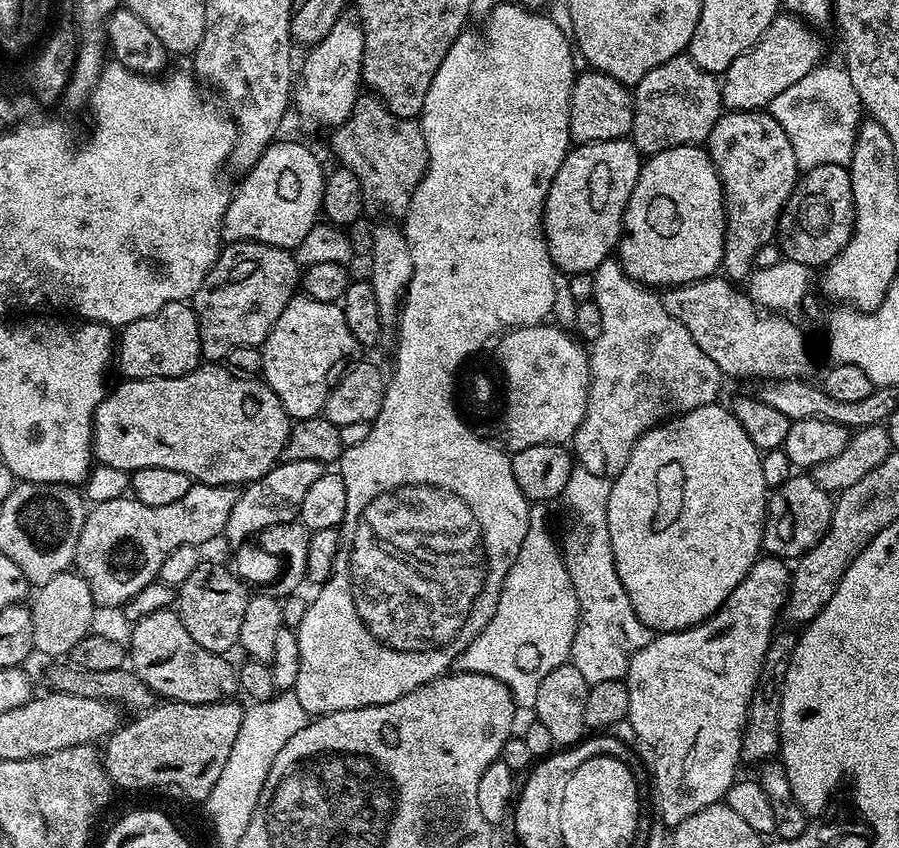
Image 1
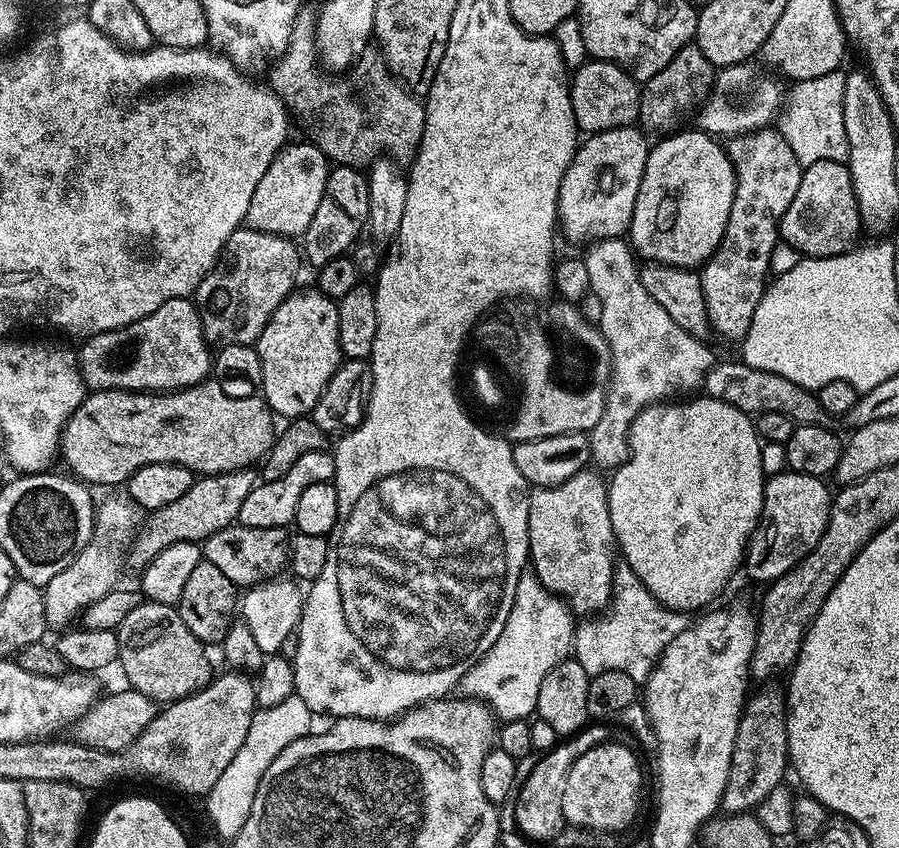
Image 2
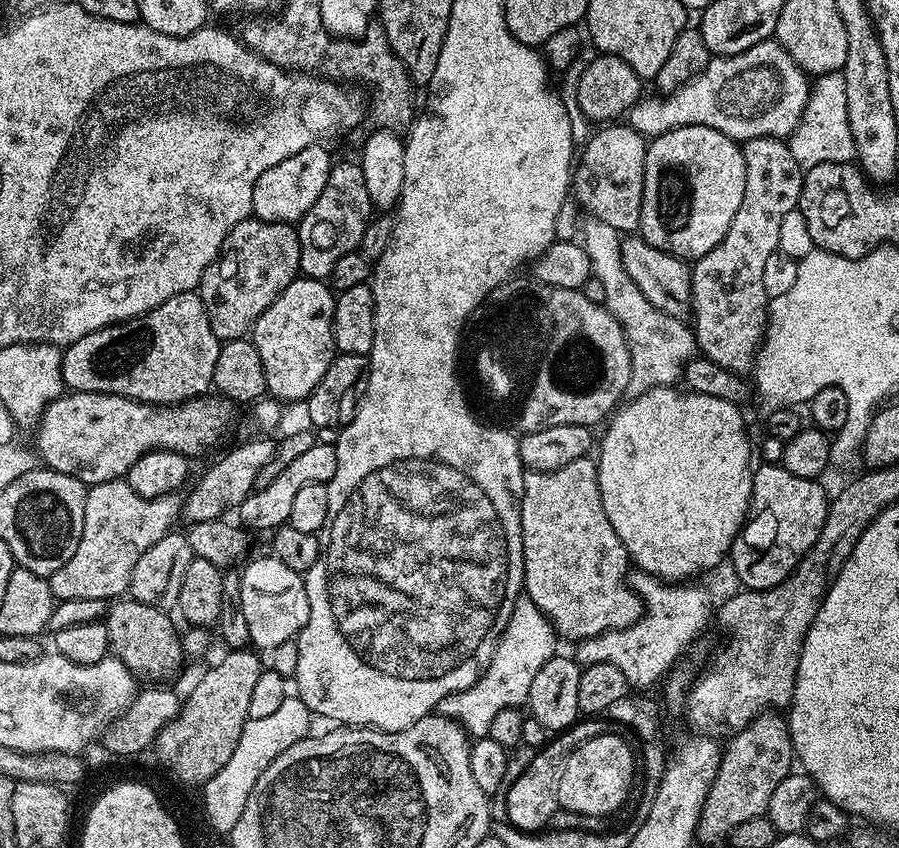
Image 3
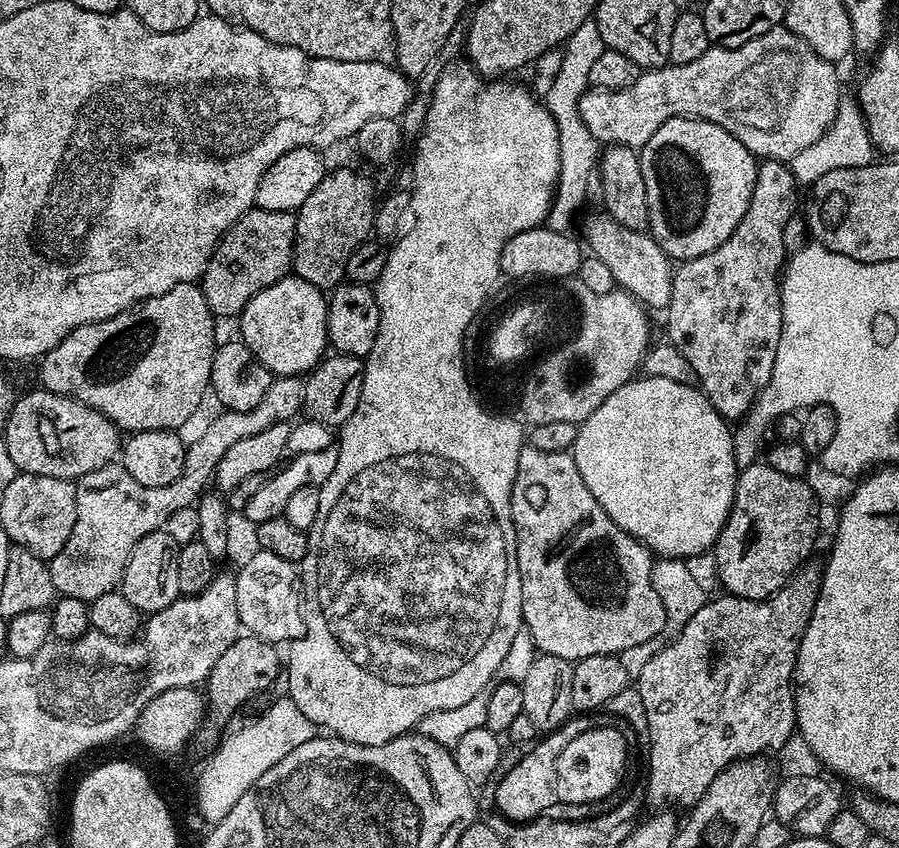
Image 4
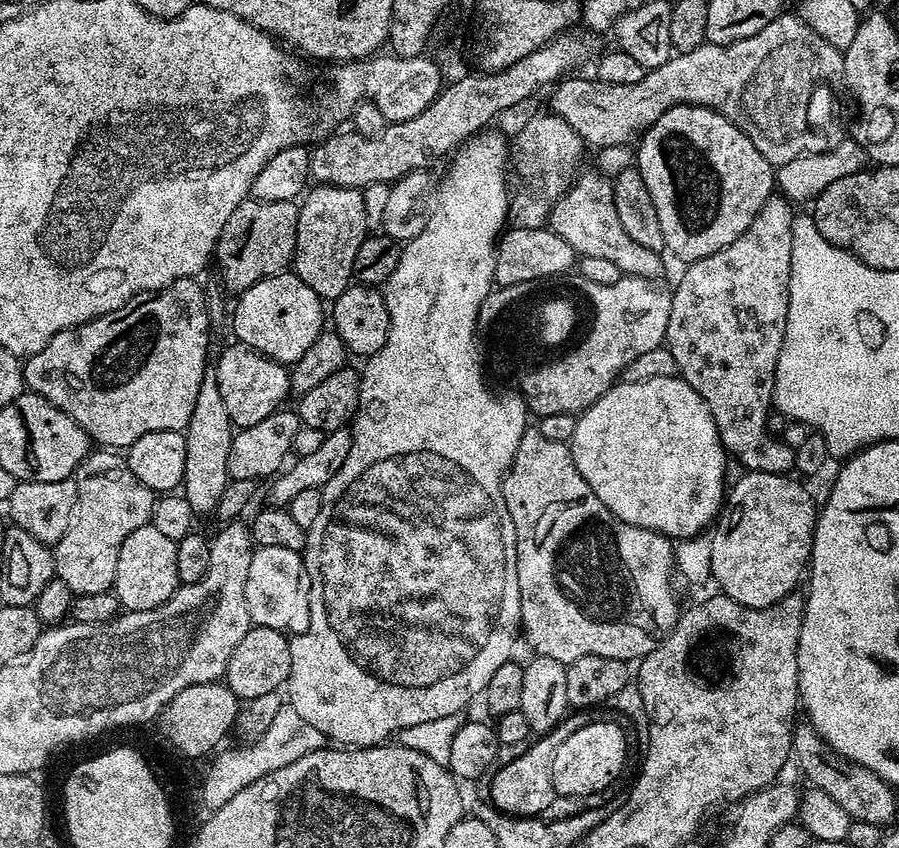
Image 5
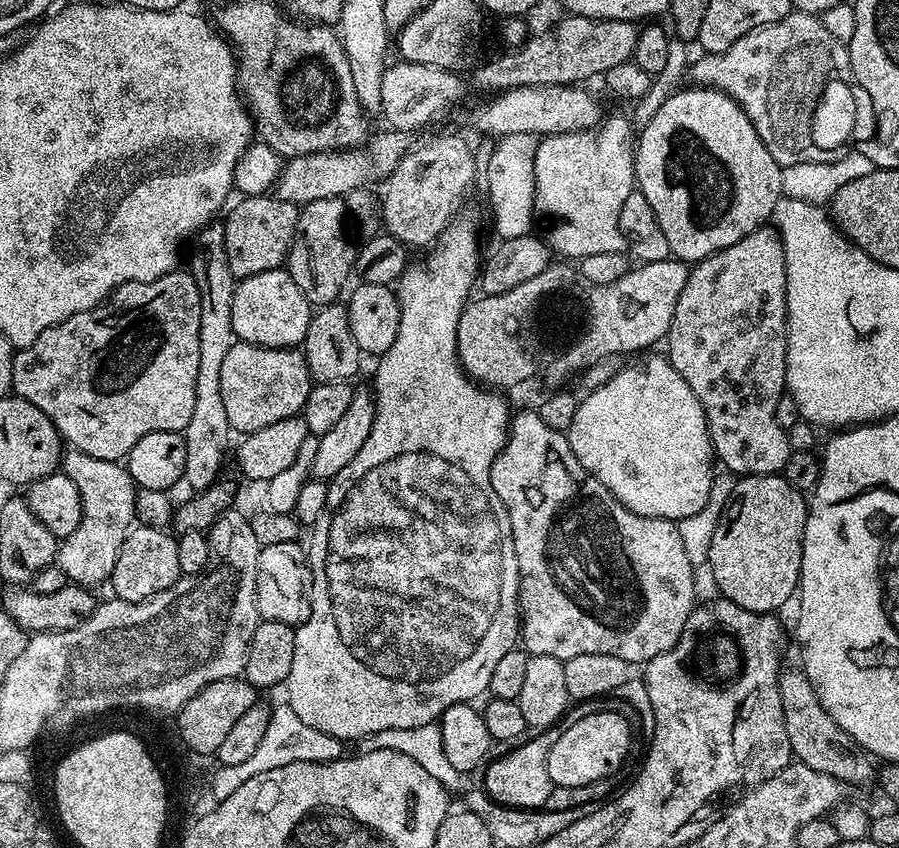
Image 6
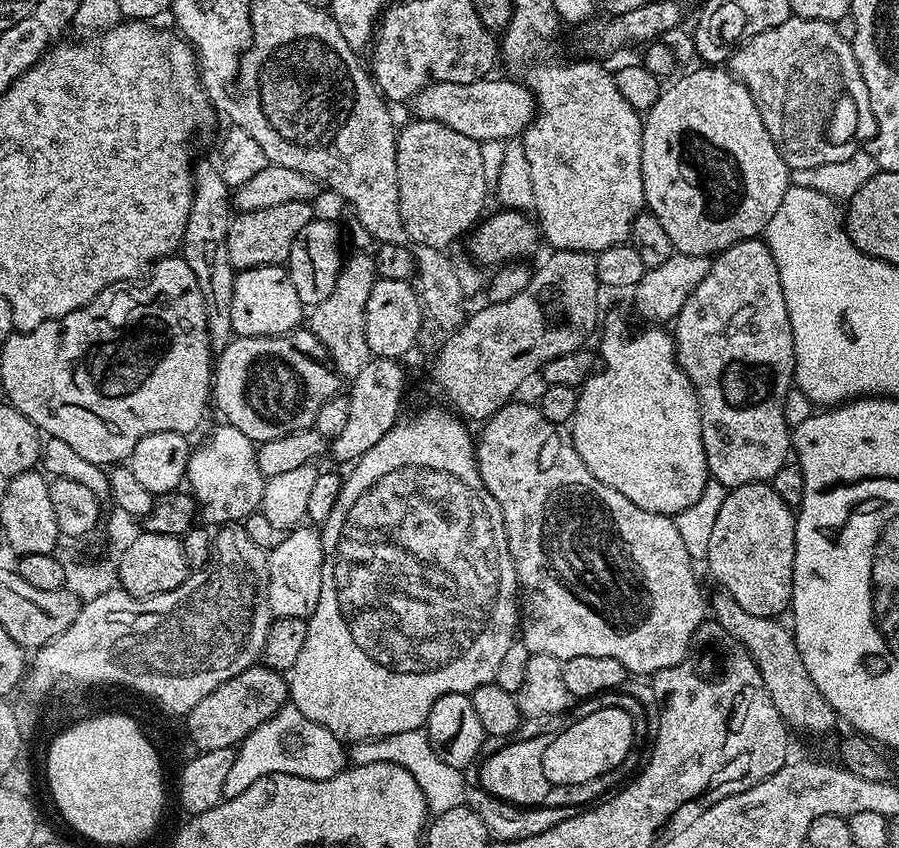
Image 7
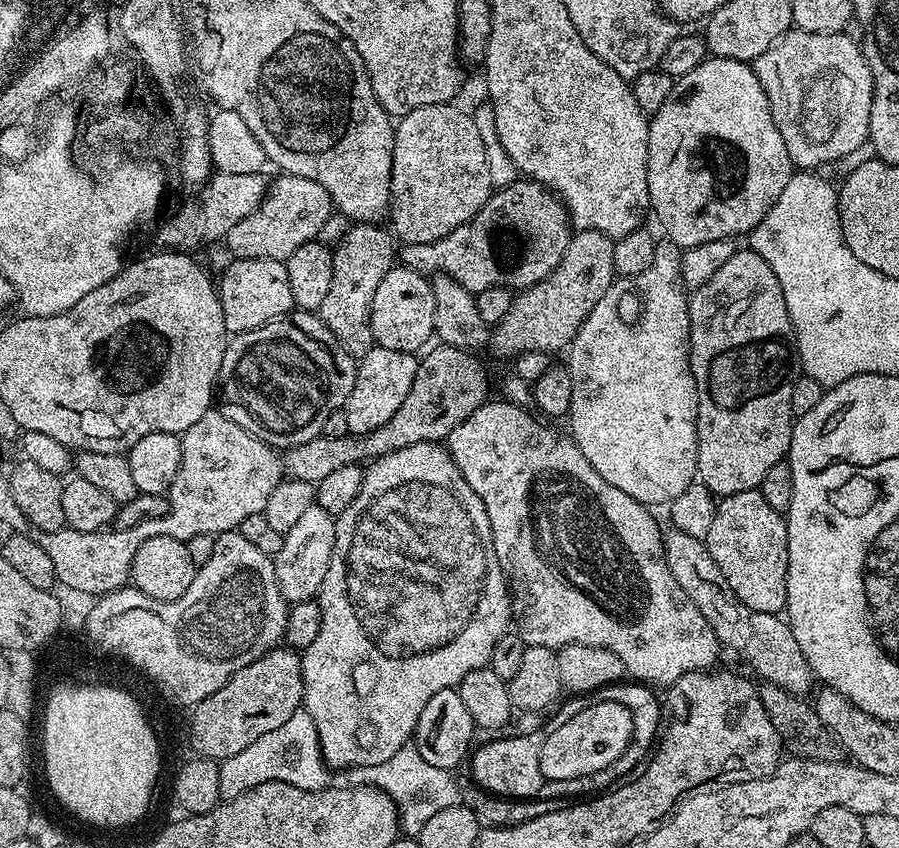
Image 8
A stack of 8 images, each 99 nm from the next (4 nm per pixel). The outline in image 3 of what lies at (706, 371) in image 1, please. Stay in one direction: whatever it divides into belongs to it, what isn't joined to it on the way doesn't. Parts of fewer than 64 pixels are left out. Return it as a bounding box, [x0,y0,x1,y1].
[582,218,698,394]

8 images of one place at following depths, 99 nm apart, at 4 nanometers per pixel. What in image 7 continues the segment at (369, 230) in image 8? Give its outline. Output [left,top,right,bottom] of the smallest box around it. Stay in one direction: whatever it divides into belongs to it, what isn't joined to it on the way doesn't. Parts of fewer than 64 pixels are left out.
[306,255,378,378]

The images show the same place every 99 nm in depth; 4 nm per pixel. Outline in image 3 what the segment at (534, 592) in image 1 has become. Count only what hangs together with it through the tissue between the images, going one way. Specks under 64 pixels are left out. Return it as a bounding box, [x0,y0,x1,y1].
[435,594,558,737]

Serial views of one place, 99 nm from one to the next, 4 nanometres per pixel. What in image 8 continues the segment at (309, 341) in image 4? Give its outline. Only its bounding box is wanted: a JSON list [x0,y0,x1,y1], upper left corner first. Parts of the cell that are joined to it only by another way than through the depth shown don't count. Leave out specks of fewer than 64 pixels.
[218,258,293,334]

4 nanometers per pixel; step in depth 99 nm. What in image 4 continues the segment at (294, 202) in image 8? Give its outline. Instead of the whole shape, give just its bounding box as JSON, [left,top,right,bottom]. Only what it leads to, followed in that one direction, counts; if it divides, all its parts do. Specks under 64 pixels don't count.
[198,207,296,317]

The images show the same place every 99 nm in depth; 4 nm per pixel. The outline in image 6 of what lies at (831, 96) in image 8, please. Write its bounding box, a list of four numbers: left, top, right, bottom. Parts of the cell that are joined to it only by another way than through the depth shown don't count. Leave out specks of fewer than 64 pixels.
[692,10,854,166]

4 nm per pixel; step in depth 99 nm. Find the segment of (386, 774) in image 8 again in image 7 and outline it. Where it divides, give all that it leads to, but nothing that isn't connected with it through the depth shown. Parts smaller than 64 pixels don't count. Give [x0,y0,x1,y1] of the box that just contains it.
[346,728,465,814]

